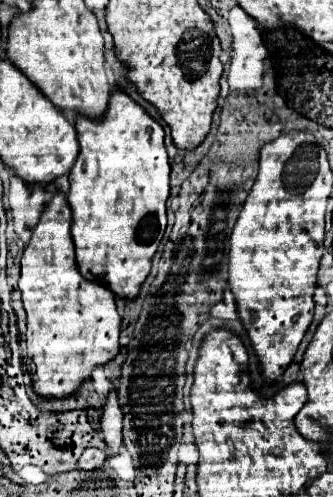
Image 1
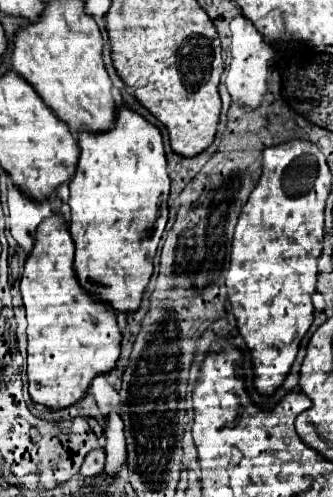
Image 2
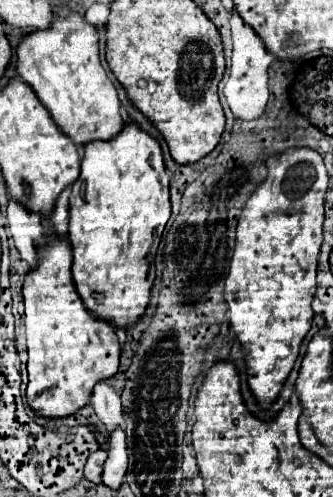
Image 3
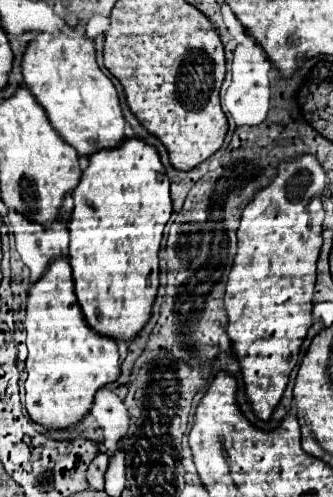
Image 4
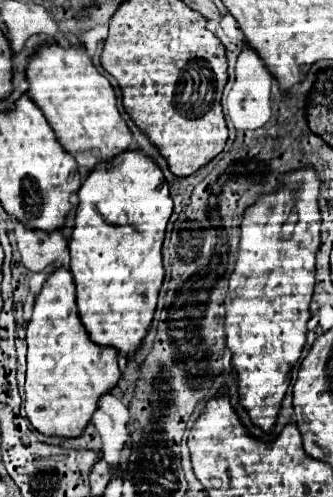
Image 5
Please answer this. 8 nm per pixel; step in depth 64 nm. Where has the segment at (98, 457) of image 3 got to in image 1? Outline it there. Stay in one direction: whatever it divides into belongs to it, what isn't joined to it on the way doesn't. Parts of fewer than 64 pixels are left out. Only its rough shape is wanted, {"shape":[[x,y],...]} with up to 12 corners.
{"shape":[[86,448],[78,460],[80,470],[96,470],[106,454],[100,448]]}

